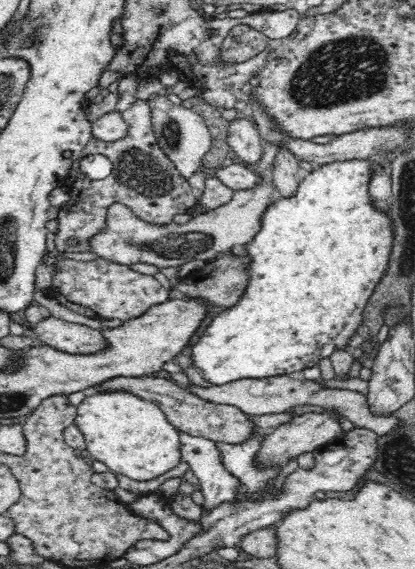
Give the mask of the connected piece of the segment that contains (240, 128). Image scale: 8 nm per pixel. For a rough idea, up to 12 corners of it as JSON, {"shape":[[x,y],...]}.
{"shape":[[255,121],[229,122],[227,144],[237,161],[253,169],[263,154]]}

